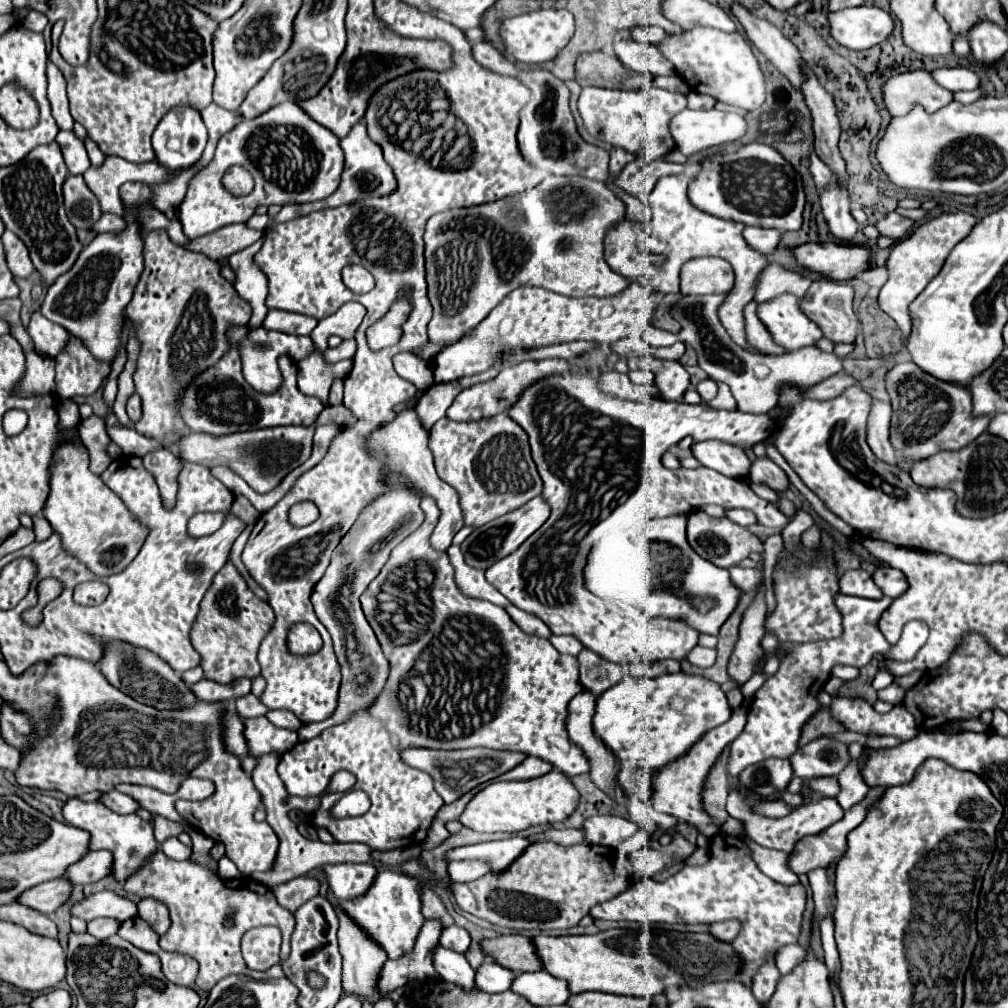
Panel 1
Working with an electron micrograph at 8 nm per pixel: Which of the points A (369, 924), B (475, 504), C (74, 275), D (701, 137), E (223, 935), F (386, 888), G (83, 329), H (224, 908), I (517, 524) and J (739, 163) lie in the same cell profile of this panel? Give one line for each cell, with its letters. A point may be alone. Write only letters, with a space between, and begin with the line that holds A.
A F
B
C G
D
E H
I
J

